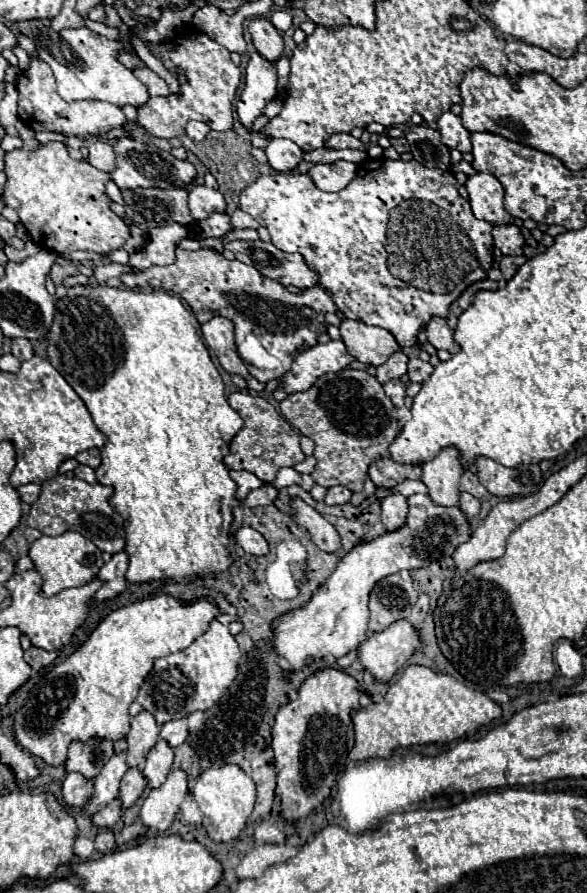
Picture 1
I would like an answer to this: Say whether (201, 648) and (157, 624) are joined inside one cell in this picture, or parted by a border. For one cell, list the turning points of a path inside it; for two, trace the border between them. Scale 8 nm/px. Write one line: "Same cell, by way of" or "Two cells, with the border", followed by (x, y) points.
Two cells, with the border (153, 667), (154, 661), (157, 658), (169, 656), (169, 654), (174, 654), (188, 648), (201, 634), (204, 634), (209, 629), (209, 624), (215, 619)

